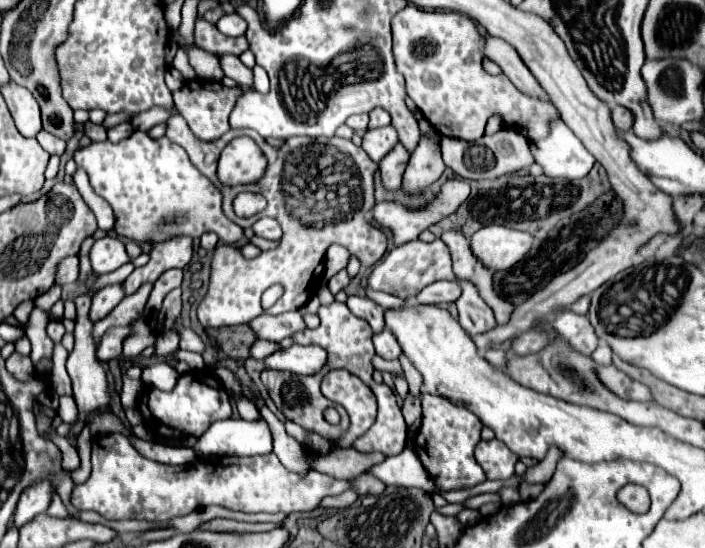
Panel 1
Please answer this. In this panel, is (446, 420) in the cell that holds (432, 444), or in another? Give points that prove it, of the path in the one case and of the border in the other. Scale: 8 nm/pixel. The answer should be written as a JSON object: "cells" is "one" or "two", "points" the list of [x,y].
{"cells":"one","points":[[439,431]]}

